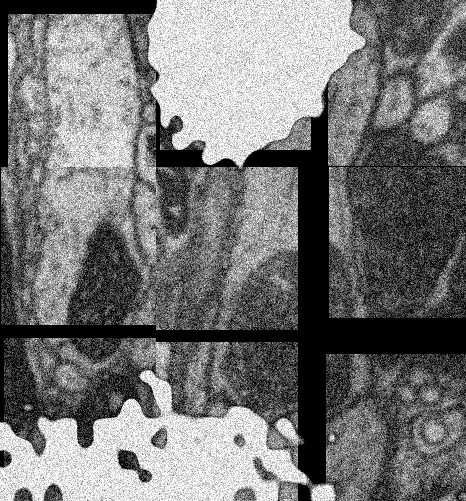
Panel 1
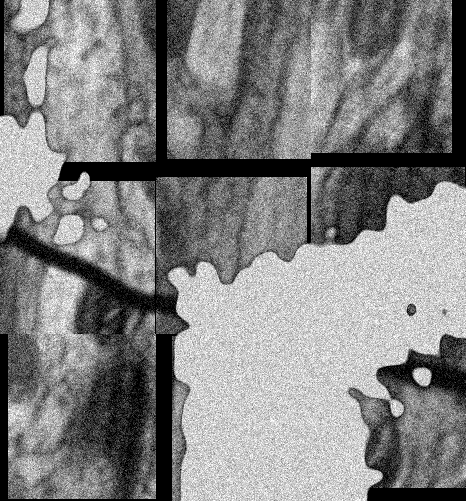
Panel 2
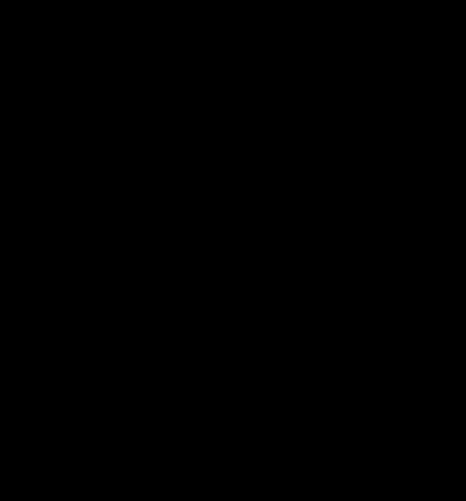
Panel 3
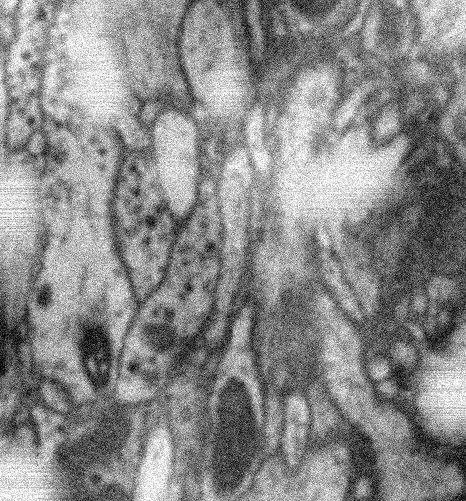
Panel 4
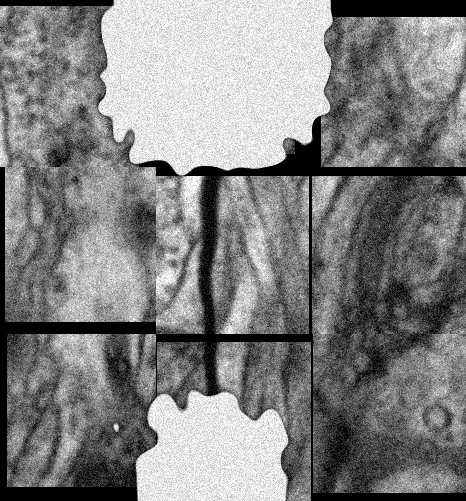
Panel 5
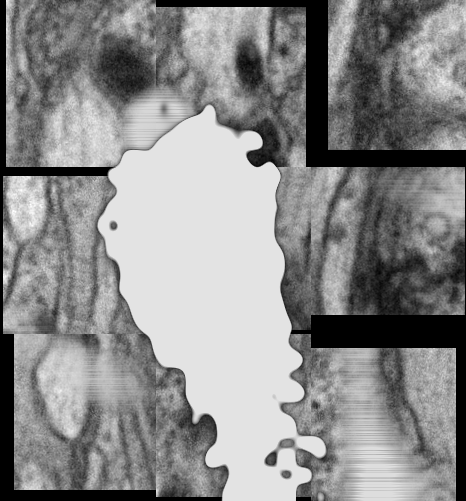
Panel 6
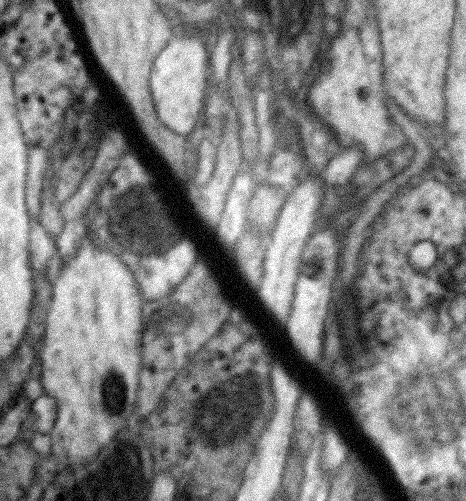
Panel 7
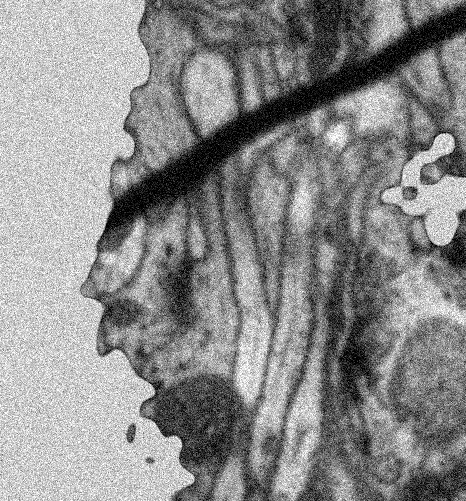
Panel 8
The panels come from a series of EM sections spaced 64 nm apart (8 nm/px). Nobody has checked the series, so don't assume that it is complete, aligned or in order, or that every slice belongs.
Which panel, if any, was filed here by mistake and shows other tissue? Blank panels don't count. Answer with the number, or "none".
none

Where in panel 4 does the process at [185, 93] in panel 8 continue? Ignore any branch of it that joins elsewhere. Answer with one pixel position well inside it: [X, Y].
[207, 44]

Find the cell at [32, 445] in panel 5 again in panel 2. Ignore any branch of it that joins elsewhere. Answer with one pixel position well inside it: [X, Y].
[49, 426]

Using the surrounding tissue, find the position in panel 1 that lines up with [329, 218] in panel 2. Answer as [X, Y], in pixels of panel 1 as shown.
[355, 191]

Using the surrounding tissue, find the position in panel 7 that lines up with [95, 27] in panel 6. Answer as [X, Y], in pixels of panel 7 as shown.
[114, 180]

